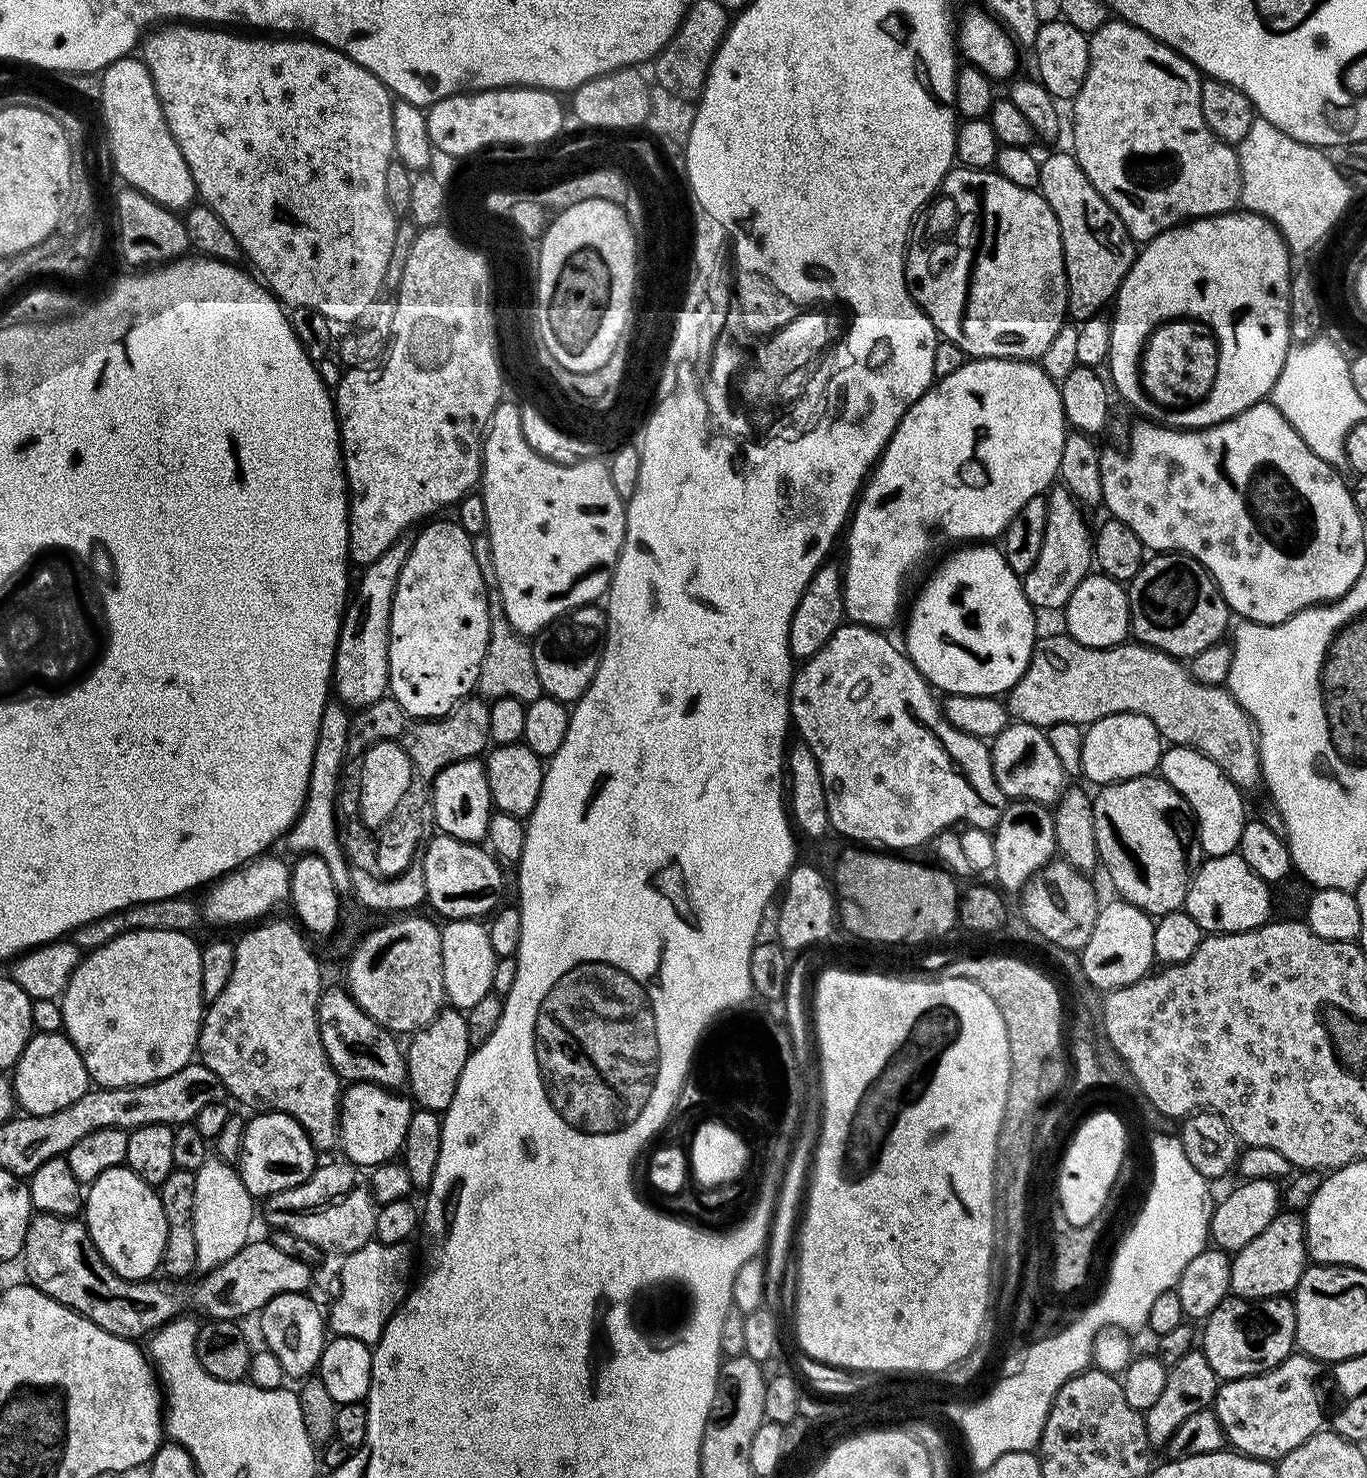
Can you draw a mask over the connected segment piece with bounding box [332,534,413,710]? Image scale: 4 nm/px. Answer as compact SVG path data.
M411 535L399 536L390 550L382 554L382 558L367 564L345 607L336 647L336 661L332 667L332 688L335 699L349 709L359 710L370 706L385 699L389 691L390 614L398 578L406 558L410 558L412 542Z

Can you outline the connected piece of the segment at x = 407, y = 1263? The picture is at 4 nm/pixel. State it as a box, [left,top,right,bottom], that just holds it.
[329,1240,412,1346]

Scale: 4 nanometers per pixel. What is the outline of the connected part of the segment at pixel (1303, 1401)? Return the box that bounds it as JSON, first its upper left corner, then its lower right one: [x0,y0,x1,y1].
[1214,1354,1326,1462]

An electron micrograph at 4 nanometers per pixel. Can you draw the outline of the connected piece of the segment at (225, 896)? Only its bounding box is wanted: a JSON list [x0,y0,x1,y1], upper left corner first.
[202,854,292,926]

